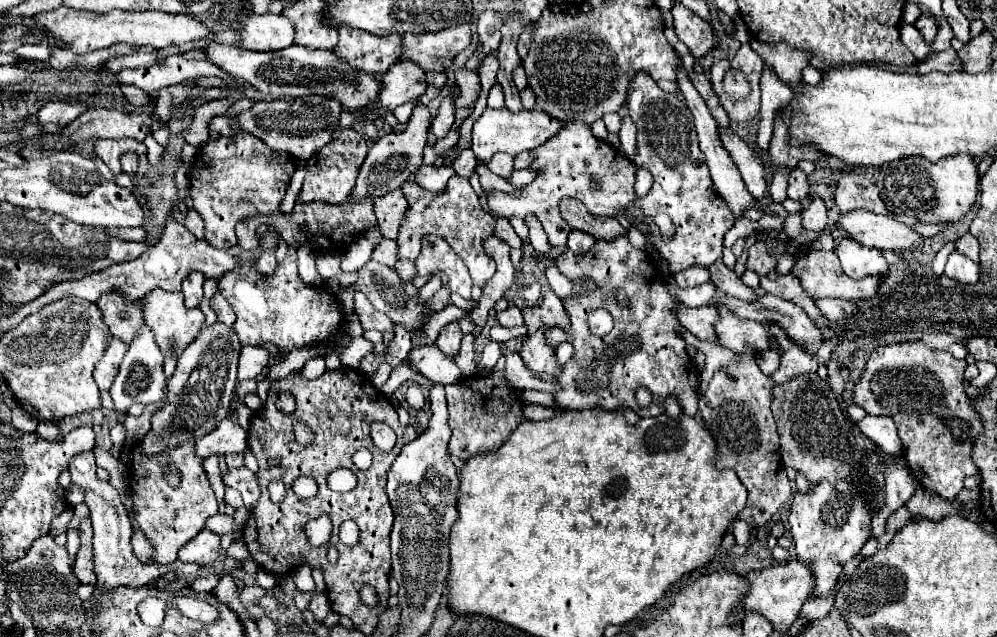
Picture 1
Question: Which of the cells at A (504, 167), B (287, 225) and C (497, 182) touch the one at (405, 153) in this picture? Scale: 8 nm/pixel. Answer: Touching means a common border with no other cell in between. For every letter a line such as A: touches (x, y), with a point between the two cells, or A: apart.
A: apart
B: touches (361, 199)
C: apart

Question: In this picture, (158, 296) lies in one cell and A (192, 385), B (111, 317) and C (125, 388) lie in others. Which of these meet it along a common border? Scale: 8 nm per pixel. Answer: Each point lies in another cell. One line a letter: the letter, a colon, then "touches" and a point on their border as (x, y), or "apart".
A: touches (191, 342)
B: touches (141, 313)
C: touches (155, 340)

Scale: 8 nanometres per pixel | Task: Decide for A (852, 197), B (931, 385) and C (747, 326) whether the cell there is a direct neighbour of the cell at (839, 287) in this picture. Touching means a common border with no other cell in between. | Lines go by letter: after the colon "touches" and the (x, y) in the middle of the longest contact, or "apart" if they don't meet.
A: apart
B: apart
C: apart

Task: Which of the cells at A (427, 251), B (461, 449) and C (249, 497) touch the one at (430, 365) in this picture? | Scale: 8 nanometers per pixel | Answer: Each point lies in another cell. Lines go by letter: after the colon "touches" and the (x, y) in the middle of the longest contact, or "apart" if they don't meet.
A: apart
B: touches (455, 383)
C: apart

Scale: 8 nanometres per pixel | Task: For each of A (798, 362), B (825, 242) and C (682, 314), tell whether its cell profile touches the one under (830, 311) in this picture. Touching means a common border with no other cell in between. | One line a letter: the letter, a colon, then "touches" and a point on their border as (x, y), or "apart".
A: apart
B: apart
C: apart

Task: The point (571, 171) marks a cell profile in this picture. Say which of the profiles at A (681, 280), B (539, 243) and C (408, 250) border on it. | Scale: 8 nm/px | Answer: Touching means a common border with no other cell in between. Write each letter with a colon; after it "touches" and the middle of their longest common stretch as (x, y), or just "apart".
A: apart
B: touches (543, 229)
C: touches (489, 211)

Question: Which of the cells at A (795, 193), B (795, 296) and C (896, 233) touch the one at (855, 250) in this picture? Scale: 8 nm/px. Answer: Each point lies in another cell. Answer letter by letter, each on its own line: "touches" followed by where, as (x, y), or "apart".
A: apart
B: apart
C: touches (865, 245)

